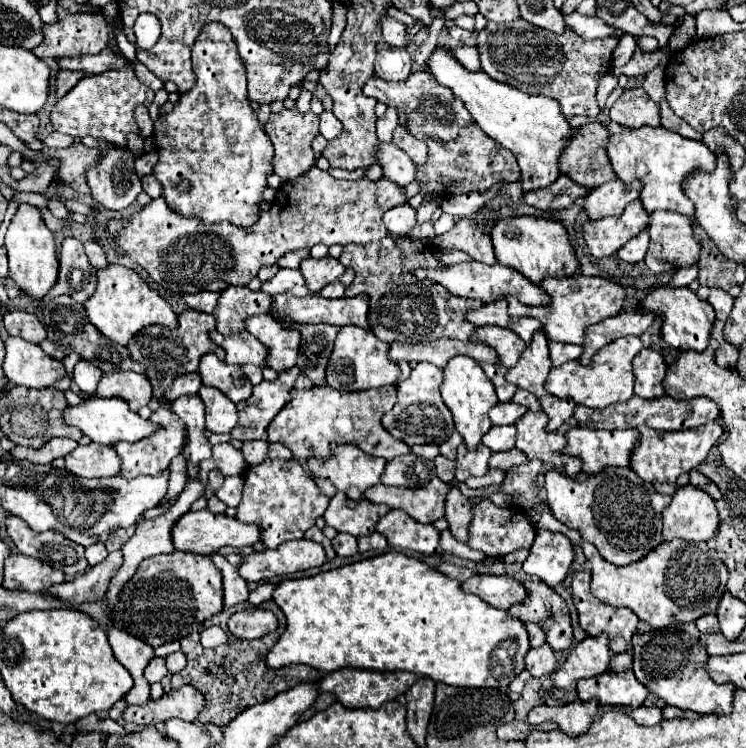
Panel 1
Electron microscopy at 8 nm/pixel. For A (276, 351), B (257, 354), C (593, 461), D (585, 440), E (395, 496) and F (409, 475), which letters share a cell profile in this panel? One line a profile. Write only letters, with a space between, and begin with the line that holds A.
A
B
C D
E
F

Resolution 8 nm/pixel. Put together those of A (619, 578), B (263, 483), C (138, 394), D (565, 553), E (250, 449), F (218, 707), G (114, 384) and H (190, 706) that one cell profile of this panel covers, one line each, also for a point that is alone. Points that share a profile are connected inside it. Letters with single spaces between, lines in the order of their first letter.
A
B
C G
D
E
F
H

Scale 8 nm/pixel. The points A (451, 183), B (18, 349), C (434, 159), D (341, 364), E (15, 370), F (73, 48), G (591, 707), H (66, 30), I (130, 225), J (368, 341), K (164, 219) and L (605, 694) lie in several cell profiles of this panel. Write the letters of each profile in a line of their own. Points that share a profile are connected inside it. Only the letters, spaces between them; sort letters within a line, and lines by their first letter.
A C
B E
D J
F H
G
I K
L

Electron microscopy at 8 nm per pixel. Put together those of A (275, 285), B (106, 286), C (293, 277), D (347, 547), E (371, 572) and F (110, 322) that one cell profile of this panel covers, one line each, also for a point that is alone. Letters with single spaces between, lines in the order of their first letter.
A C
B F
D
E

